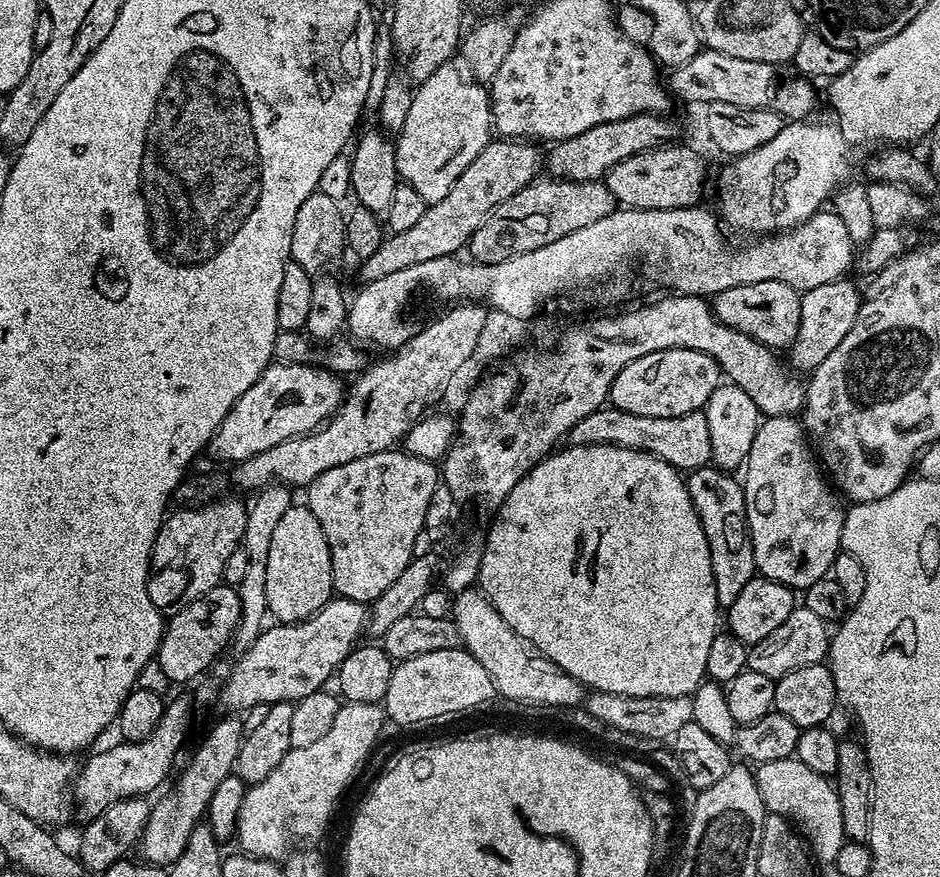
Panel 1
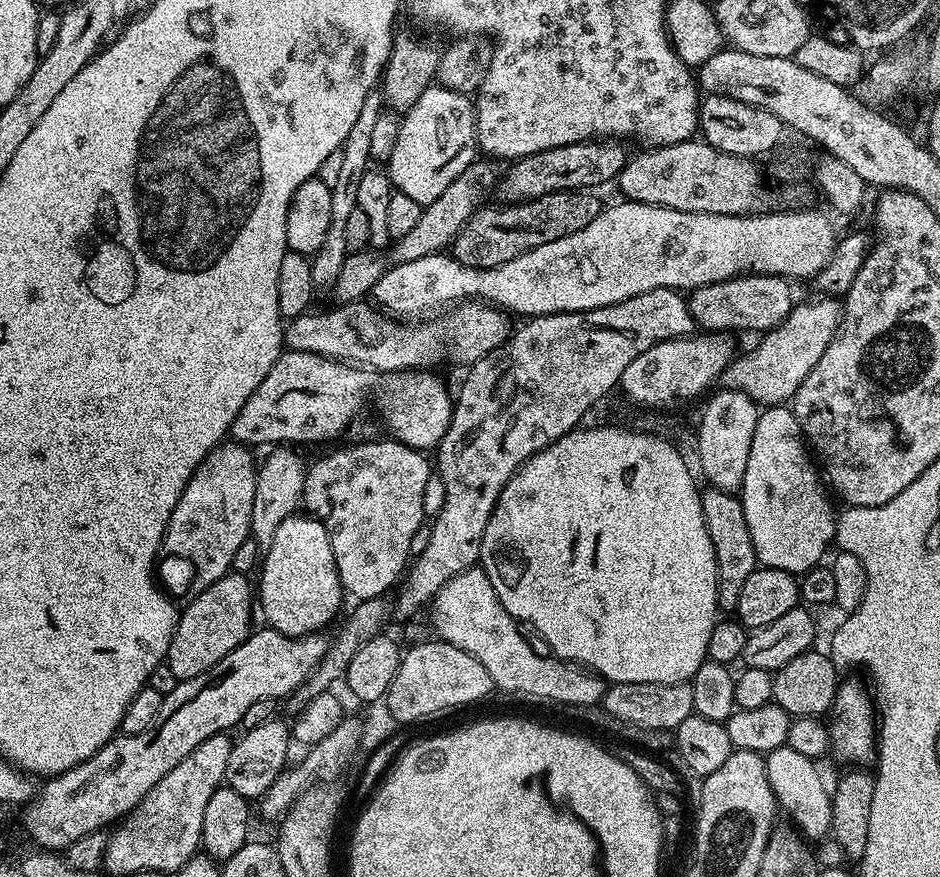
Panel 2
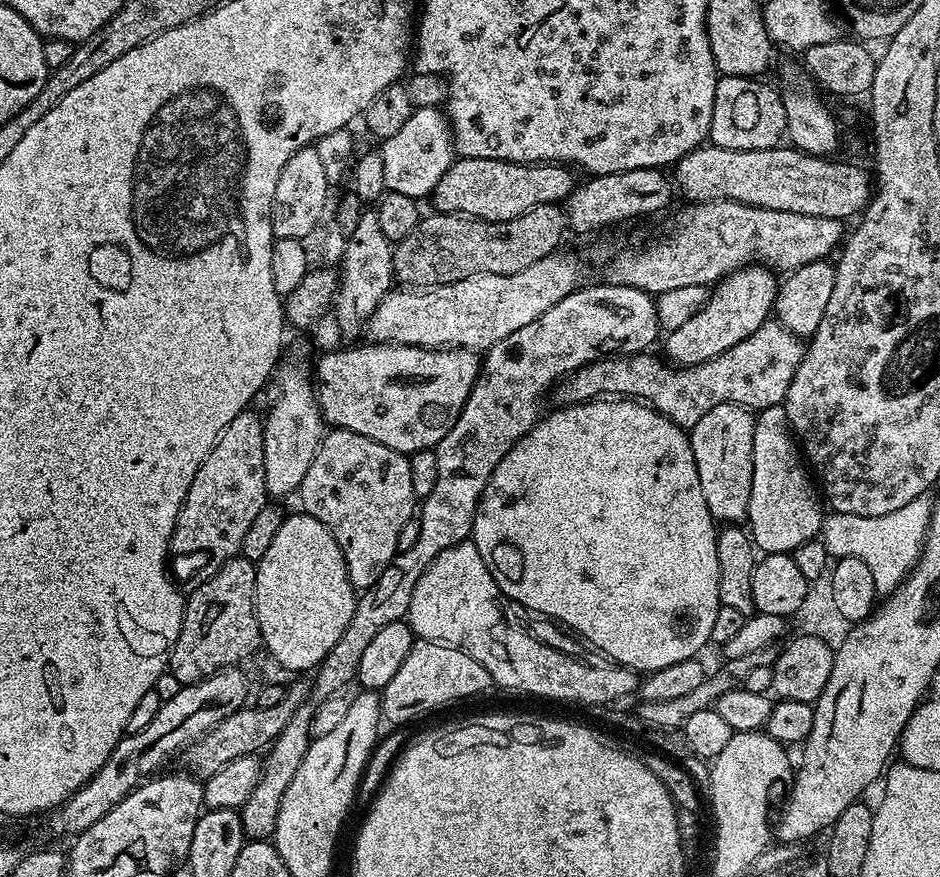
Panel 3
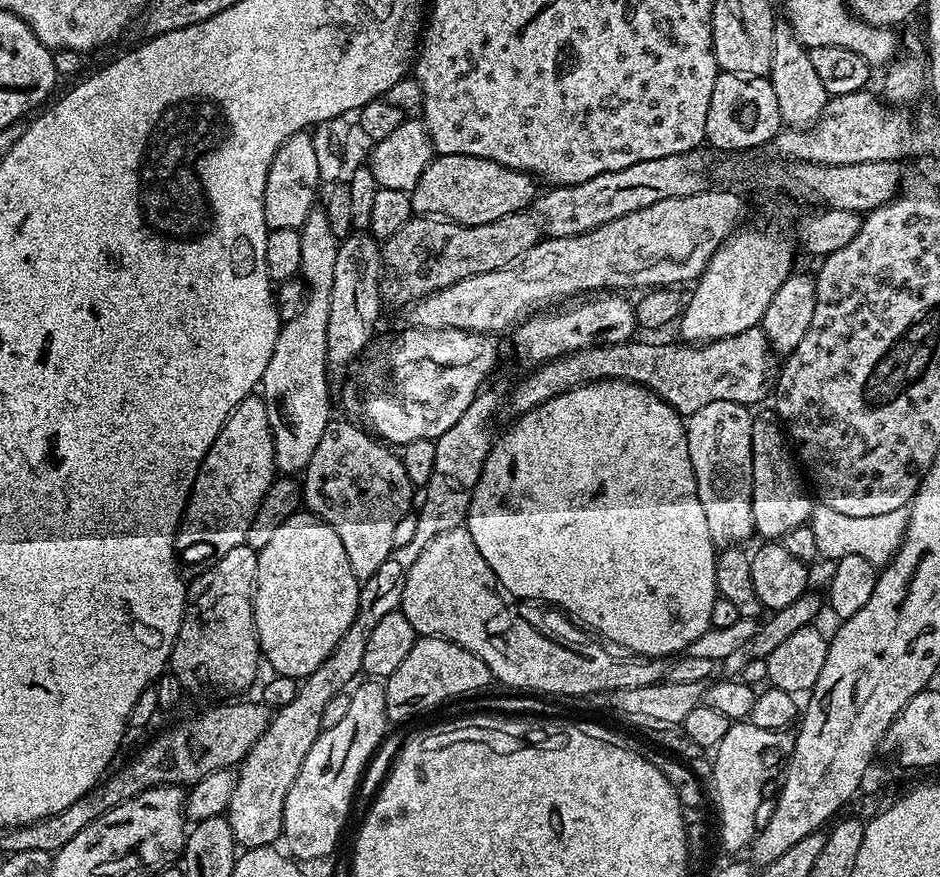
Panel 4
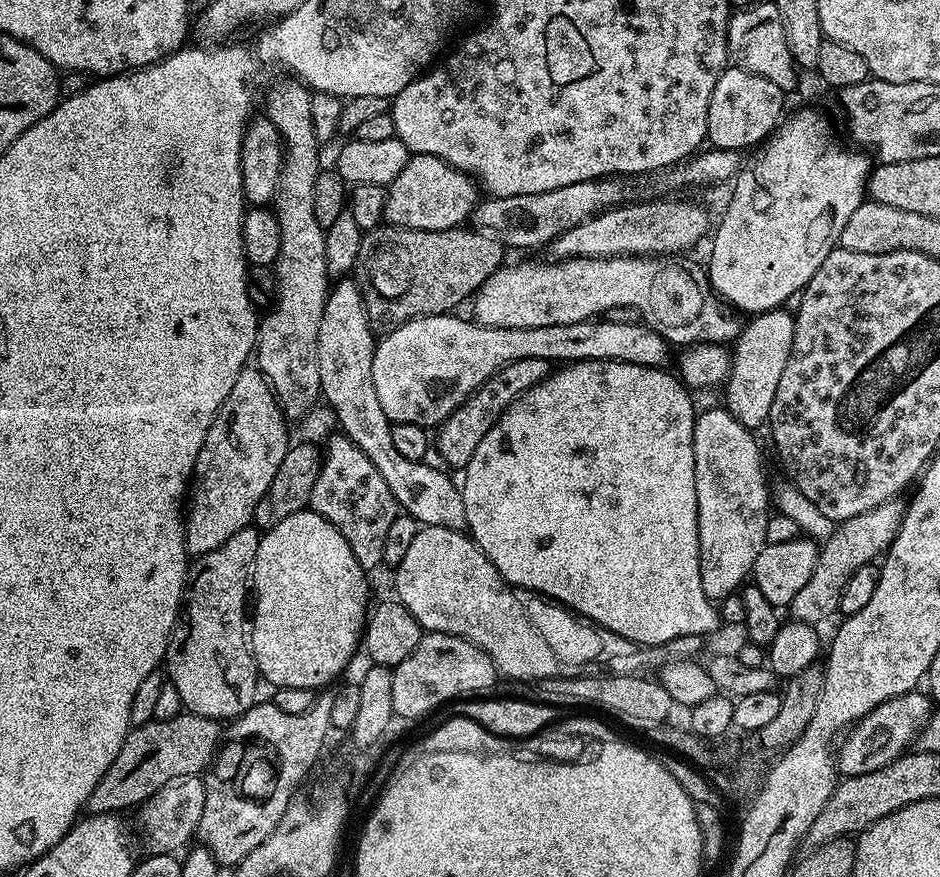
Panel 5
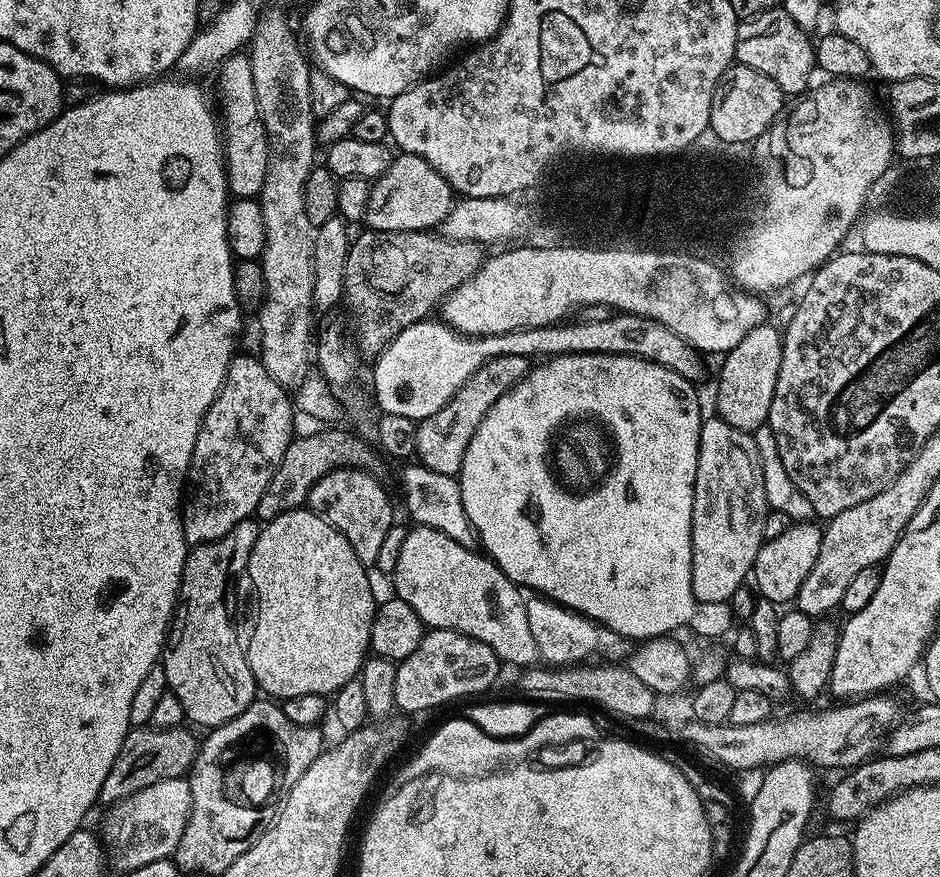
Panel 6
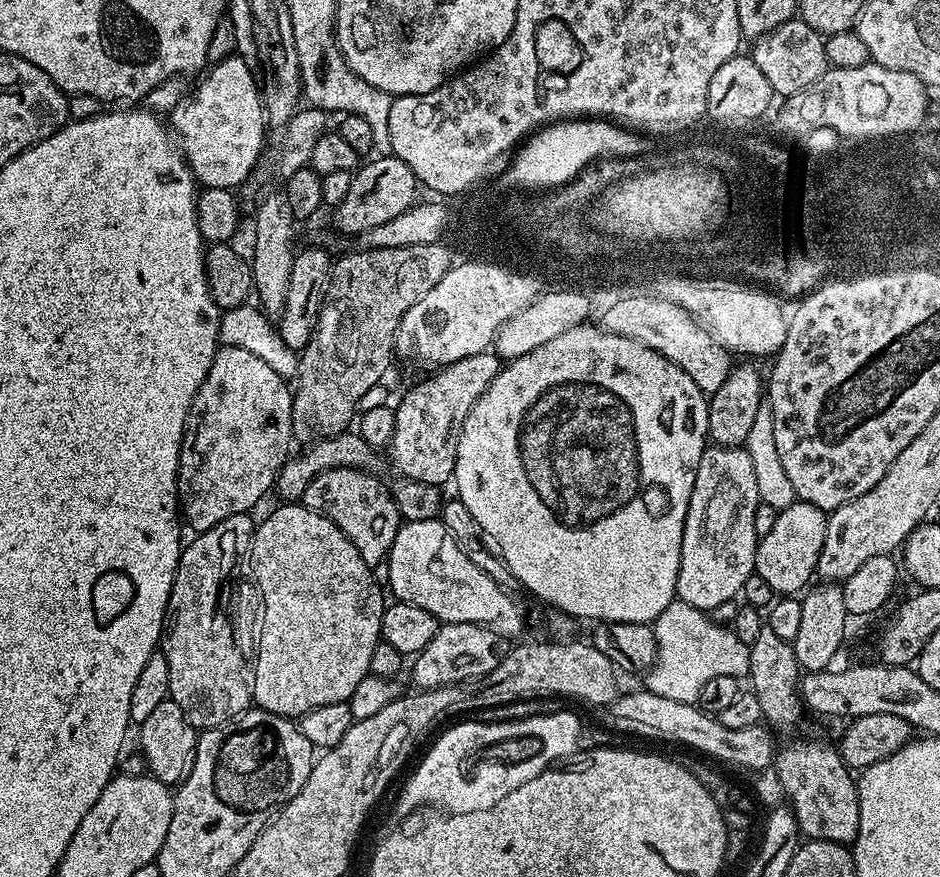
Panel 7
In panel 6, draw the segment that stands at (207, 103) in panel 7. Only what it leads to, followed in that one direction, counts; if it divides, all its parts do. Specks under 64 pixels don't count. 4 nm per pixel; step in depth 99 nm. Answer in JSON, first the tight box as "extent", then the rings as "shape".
{"extent":[217,52,268,198],"shape":[[[239,52],[224,60],[218,70],[217,78],[224,118],[222,136],[225,140],[224,152],[229,191],[238,198],[254,198],[259,195],[264,184],[268,147],[267,136],[258,114],[253,71],[250,70],[248,56]]]}

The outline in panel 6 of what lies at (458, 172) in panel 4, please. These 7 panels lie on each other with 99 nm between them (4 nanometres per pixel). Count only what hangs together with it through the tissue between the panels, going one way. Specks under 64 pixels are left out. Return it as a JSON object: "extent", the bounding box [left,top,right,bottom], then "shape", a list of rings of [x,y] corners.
{"extent":[363,152,454,232],"shape":[[[409,152],[389,159],[388,168],[371,181],[363,223],[374,232],[422,232],[443,220],[454,203],[454,193],[422,158]]]}

